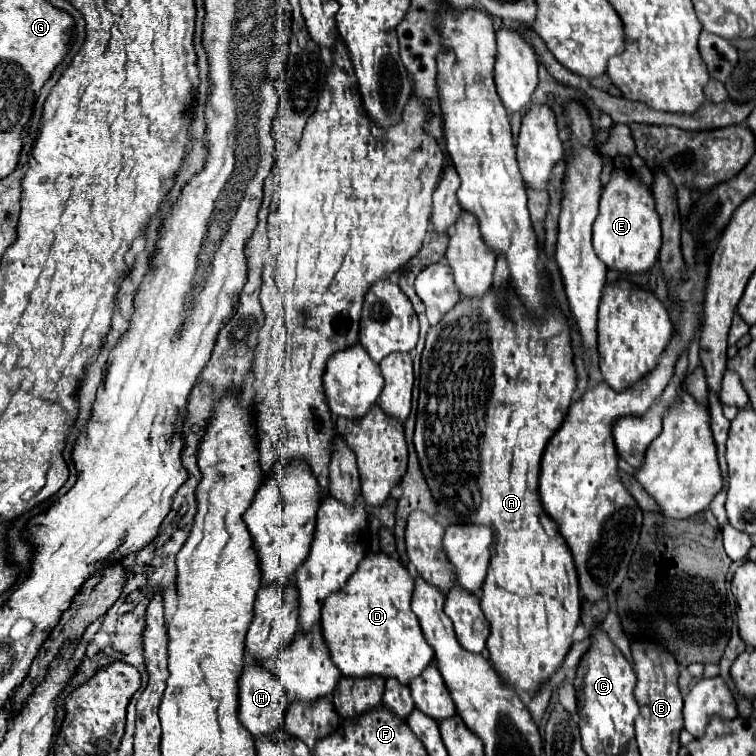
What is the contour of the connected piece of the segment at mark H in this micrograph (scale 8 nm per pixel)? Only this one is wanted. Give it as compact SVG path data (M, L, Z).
M255 662L243 668L243 674L239 676L239 720L255 738L275 734L283 724L287 706L287 694L283 690L283 684L275 678L275 674L271 674L263 666L255 666Z

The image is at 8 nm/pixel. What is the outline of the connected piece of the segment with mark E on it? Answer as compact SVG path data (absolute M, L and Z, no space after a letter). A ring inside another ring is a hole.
M613 172L611 180L603 186L599 216L593 224L593 246L597 256L619 272L645 272L657 262L661 248L659 214L651 188L635 174Z

